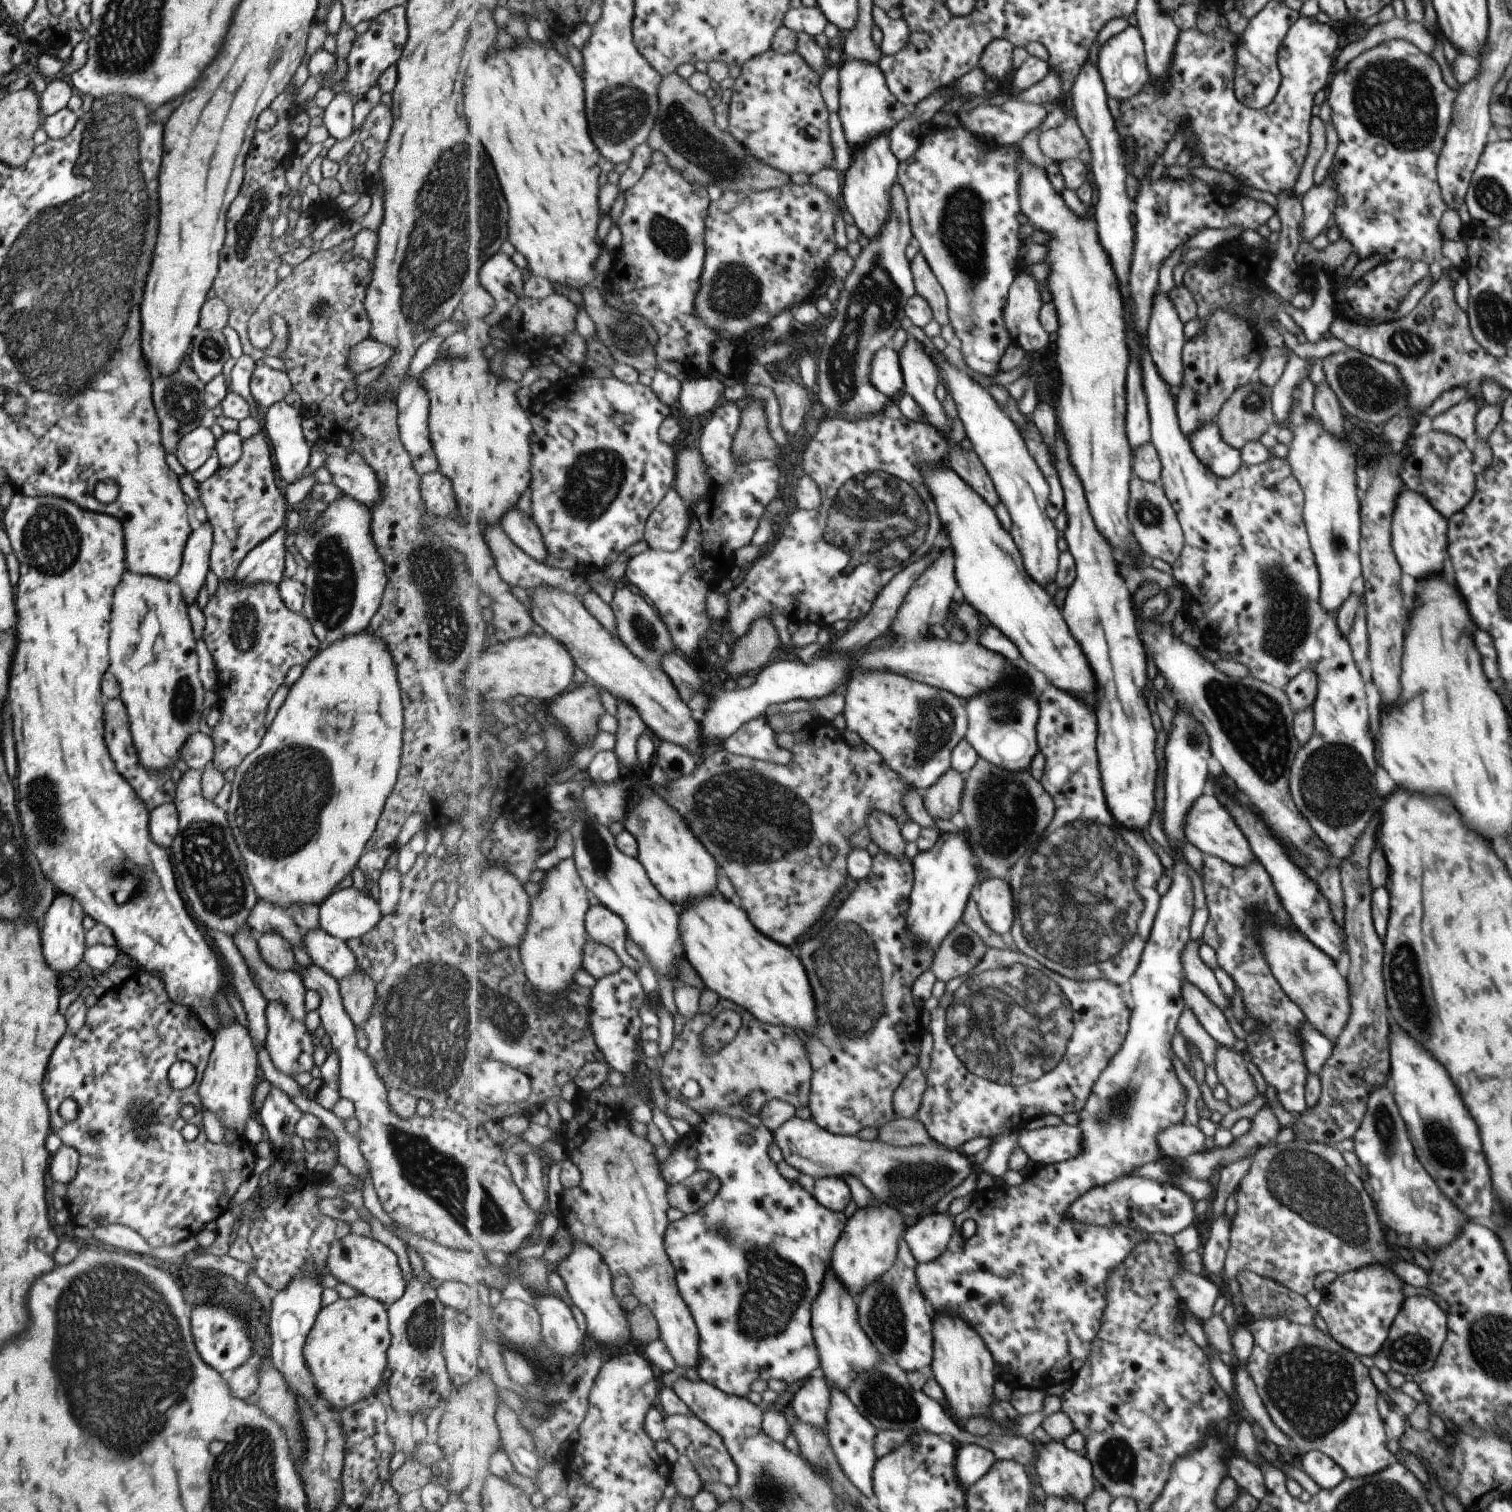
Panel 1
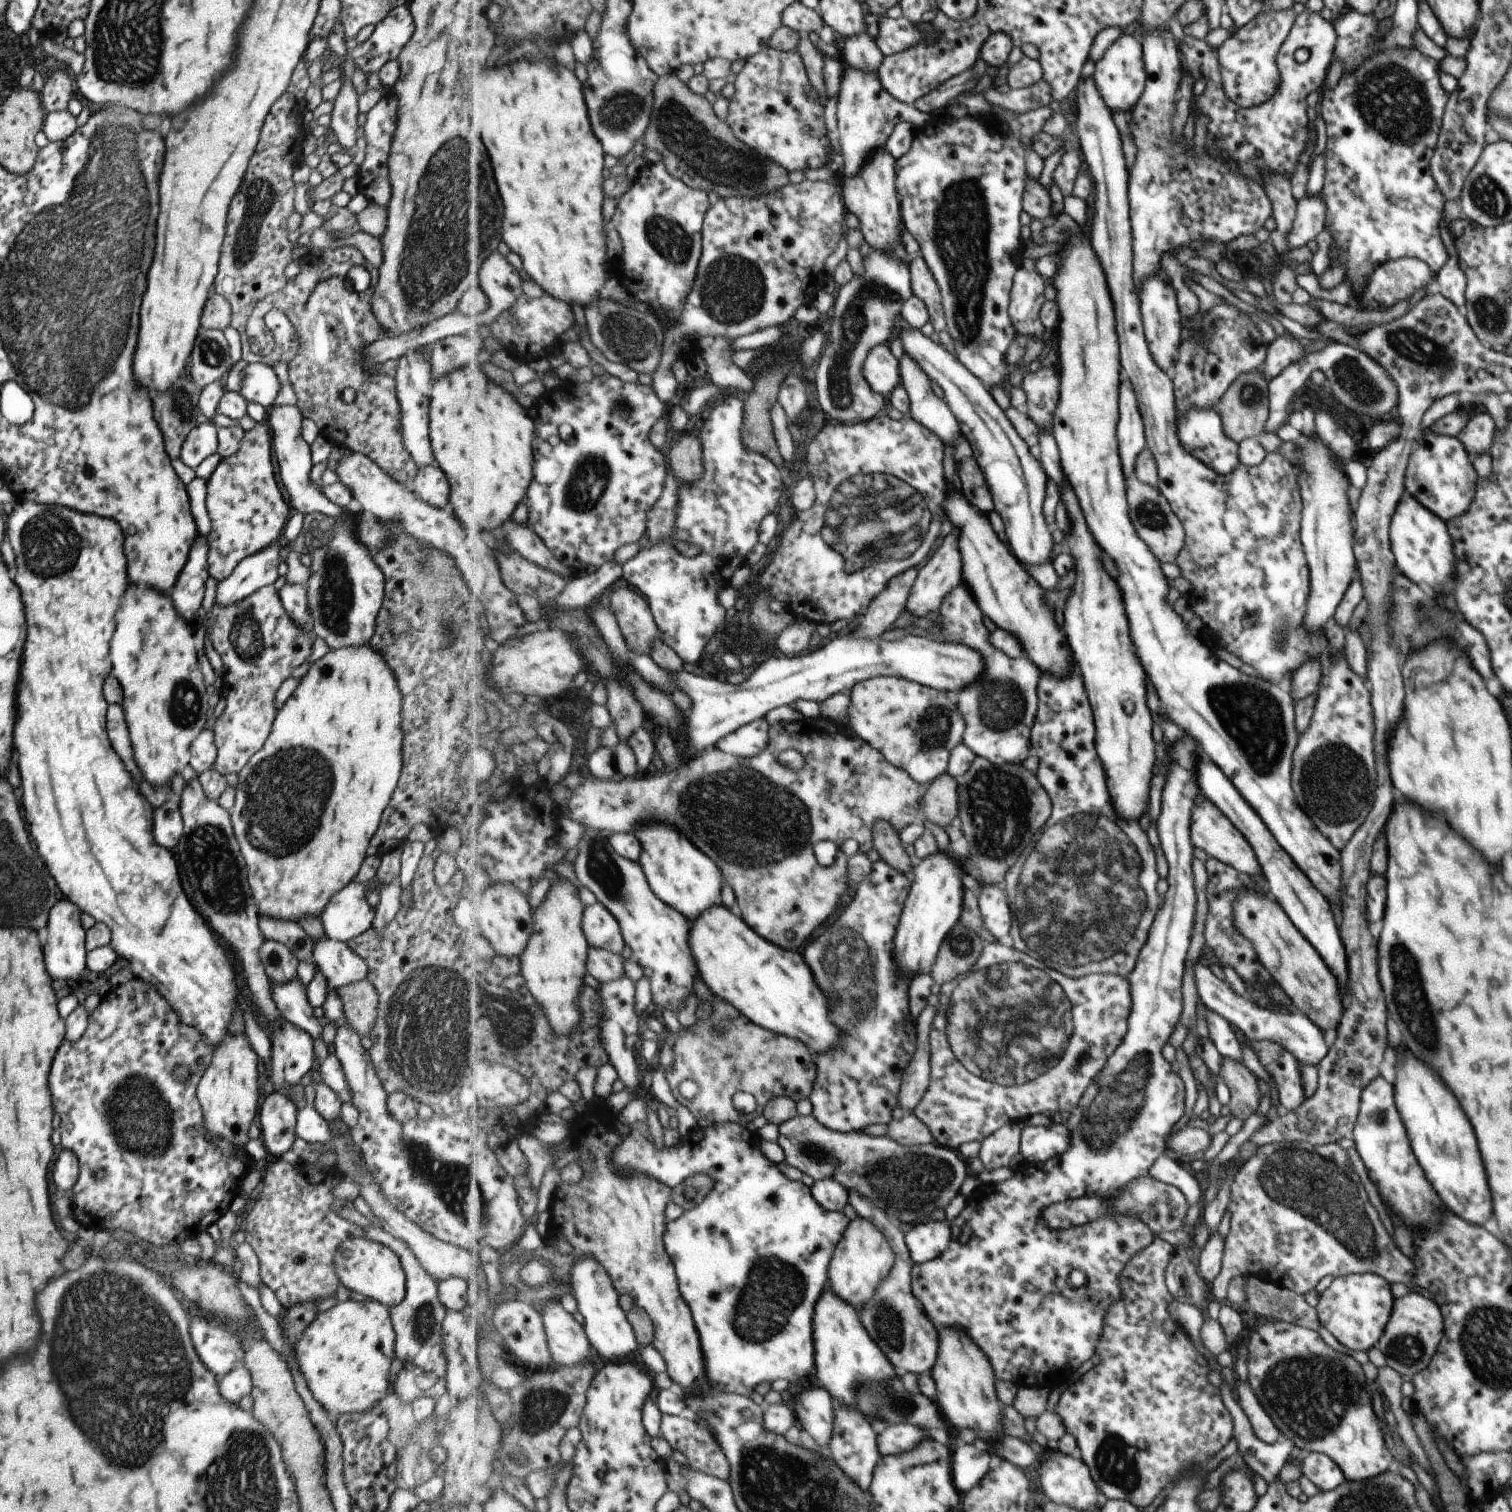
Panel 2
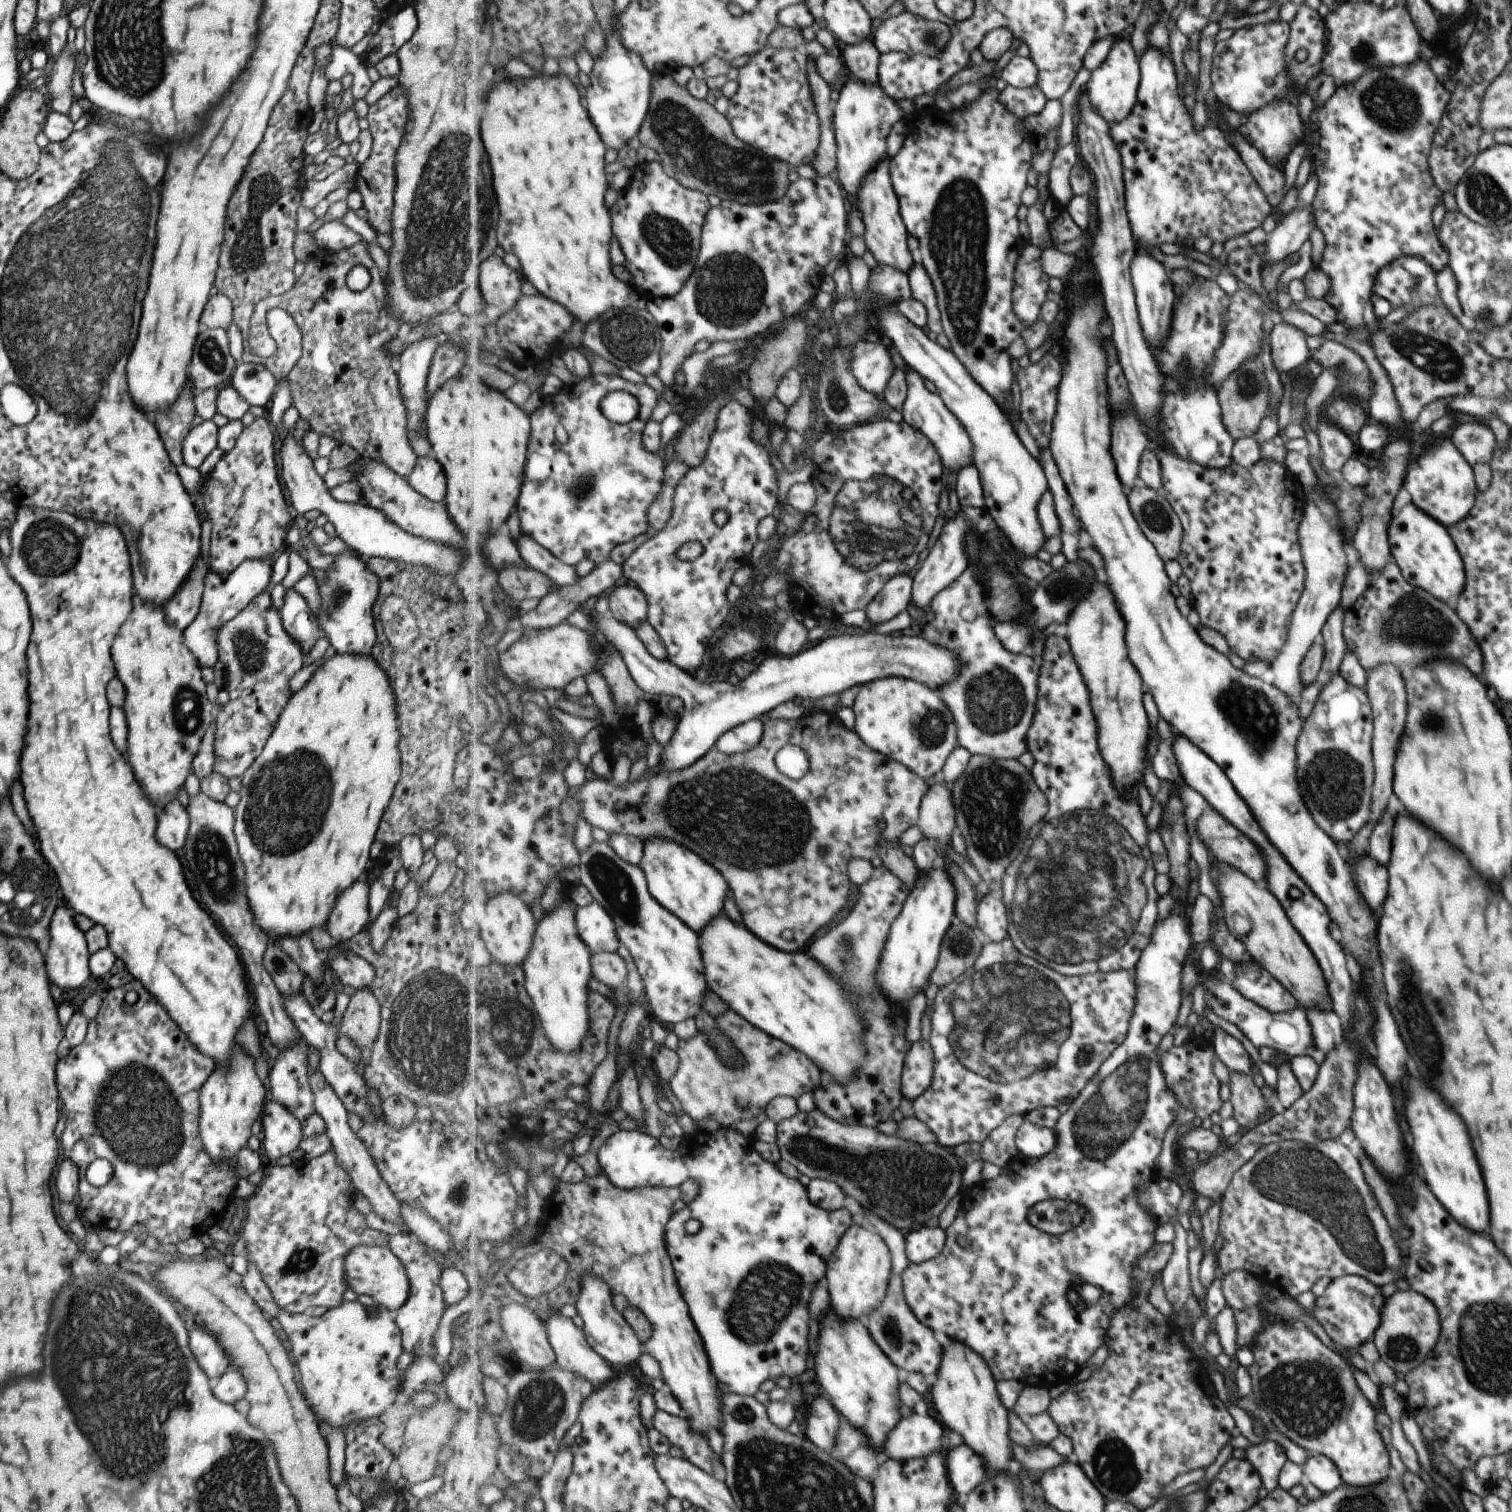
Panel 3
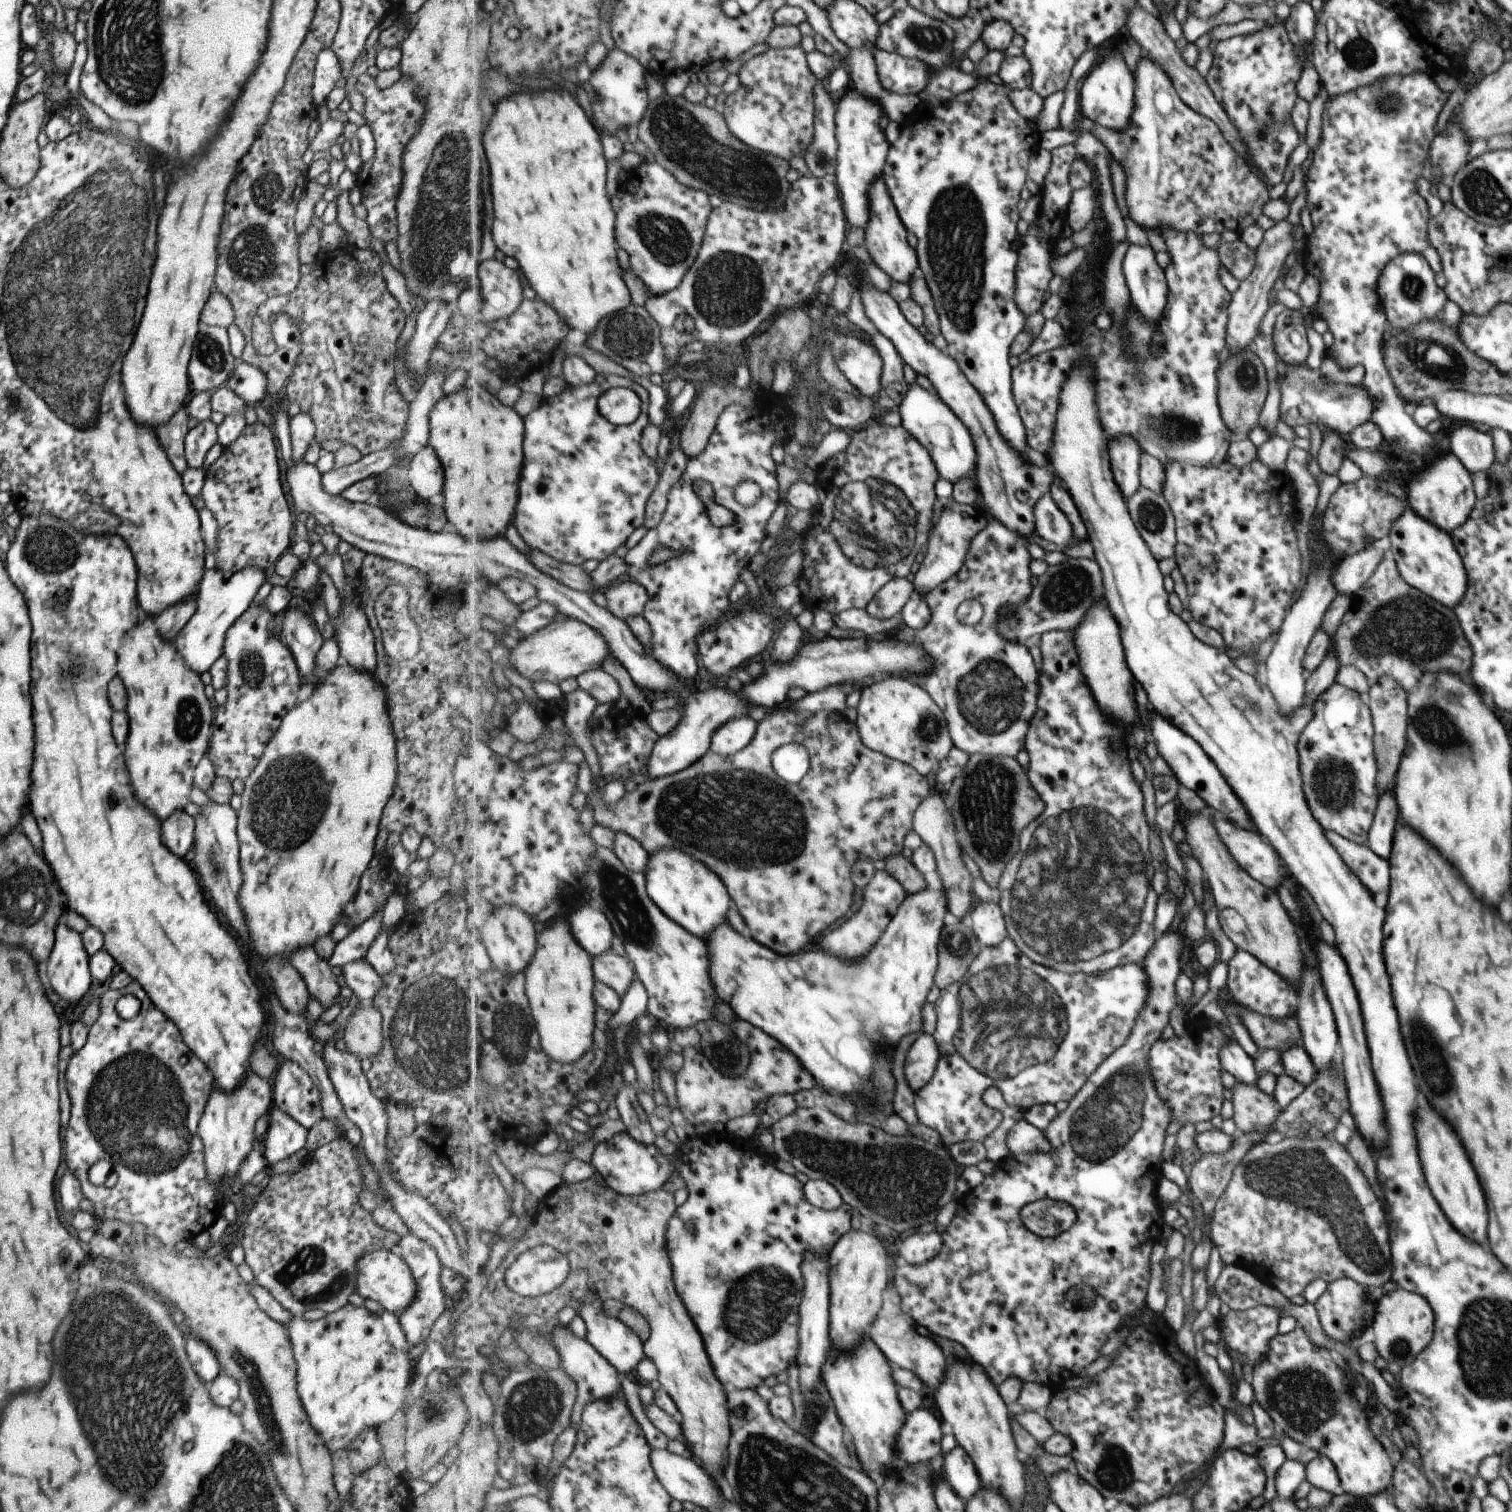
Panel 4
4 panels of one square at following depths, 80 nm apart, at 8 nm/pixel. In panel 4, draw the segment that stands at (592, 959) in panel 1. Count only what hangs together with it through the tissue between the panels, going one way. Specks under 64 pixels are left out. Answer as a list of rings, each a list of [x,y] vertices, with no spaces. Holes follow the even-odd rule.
[[[607,951],[593,958],[592,963],[596,980],[607,983],[620,994],[627,993],[632,982],[637,979],[636,969],[629,966],[626,954]]]

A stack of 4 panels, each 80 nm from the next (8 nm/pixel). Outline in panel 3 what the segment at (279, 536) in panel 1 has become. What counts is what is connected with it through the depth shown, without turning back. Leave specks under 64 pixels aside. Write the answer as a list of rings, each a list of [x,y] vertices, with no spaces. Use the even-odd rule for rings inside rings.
[[[269,559],[244,560],[227,576],[220,577],[207,571],[204,576],[203,590],[197,616],[184,628],[183,636],[185,646],[195,657],[201,667],[213,667],[218,661],[218,652],[215,646],[214,634],[216,630],[232,619],[250,600],[265,590],[269,576],[272,573],[272,562]]]

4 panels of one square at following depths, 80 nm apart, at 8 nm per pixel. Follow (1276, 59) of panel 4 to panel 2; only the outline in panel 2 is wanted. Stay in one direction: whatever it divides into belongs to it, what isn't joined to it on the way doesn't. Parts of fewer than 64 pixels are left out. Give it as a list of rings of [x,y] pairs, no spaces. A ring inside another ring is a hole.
[[[1266,4],[1259,14],[1217,47],[1222,88],[1237,106],[1259,107],[1277,90],[1280,82],[1275,55],[1296,19],[1296,13],[1297,8],[1273,10]]]

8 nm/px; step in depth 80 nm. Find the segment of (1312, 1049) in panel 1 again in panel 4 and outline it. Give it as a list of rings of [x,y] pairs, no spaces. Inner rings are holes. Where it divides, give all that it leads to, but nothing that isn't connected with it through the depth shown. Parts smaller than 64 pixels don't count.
[[[1229,990],[1228,991],[1228,996],[1227,998],[1223,997],[1223,995],[1219,995],[1216,998],[1216,1002],[1219,1006],[1219,1008],[1221,1008],[1221,1006],[1223,1006],[1223,1004],[1225,1004],[1225,1002],[1229,1002],[1229,1004],[1231,1004],[1233,1006],[1233,1008],[1235,1008],[1235,1010],[1237,1010],[1238,1014],[1239,1014],[1239,1018],[1241,1019],[1241,1024],[1245,1027],[1245,1030],[1247,1030],[1247,1034],[1249,1034],[1251,1040],[1254,1042],[1255,1046],[1257,1046],[1259,1049],[1267,1049],[1267,1048],[1273,1048],[1273,1050],[1279,1050],[1280,1052],[1283,1052],[1284,1050],[1290,1049],[1291,1047],[1295,1047],[1297,1045],[1301,1046],[1299,1040],[1300,1040],[1300,1030],[1296,1021],[1295,1017],[1289,1017],[1289,1018],[1285,1018],[1285,1019],[1271,1019],[1271,1018],[1265,1018],[1261,1013],[1256,1013],[1255,1011],[1251,1011],[1249,1010],[1247,1007],[1242,1007],[1237,1001],[1234,1001],[1231,998],[1231,994],[1229,994]]]

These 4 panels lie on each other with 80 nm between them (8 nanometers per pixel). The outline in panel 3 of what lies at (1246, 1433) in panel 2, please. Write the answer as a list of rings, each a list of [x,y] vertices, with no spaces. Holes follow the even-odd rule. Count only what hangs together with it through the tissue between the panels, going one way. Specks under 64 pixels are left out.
[[[1275,1441],[1252,1444],[1244,1449],[1244,1458],[1259,1473],[1259,1478],[1266,1492],[1271,1492],[1277,1484],[1278,1470],[1287,1460],[1283,1447]]]

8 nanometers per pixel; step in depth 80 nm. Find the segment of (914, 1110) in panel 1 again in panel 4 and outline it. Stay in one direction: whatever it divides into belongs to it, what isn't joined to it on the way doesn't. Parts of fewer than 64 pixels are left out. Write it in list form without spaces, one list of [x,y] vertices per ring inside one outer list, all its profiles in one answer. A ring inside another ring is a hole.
[[[922,1034],[910,1048],[905,1063],[905,1078],[913,1092],[931,1082],[940,1063],[940,1046],[933,1035]]]

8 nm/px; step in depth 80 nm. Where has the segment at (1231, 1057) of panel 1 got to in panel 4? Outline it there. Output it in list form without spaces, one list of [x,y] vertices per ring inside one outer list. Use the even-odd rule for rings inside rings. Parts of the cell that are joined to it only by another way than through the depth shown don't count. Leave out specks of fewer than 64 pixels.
[[[1235,1081],[1232,1086],[1232,1119],[1241,1133],[1255,1131],[1259,1138],[1267,1136],[1268,1126],[1275,1120],[1277,1110],[1271,1097],[1264,1094],[1255,1085]]]

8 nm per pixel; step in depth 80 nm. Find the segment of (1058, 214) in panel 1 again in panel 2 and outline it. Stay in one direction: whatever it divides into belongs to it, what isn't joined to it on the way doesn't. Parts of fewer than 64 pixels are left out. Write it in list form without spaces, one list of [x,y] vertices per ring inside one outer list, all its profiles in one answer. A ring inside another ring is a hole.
[[[1028,178],[1024,192],[1024,211],[1032,219],[1043,221],[1044,224],[1055,221],[1056,214],[1053,210],[1053,199],[1048,189],[1049,186],[1041,183],[1039,178]],[[1073,235],[1063,244],[1061,266],[1053,278],[1057,292],[1057,304],[1061,308],[1061,320],[1057,326],[1060,373],[1060,402],[1056,408],[1054,427],[1052,428],[1060,450],[1061,462],[1066,478],[1072,482],[1080,505],[1084,508],[1089,528],[1096,536],[1101,548],[1117,560],[1121,570],[1121,590],[1125,592],[1127,612],[1131,620],[1131,636],[1137,644],[1137,656],[1149,672],[1149,680],[1159,694],[1159,704],[1183,732],[1193,736],[1223,774],[1231,774],[1231,784],[1259,814],[1261,822],[1273,834],[1275,842],[1291,856],[1291,860],[1301,868],[1311,884],[1325,896],[1327,902],[1339,902],[1337,890],[1341,886],[1341,852],[1337,850],[1309,820],[1298,804],[1295,804],[1291,785],[1293,771],[1292,755],[1295,753],[1299,734],[1296,731],[1295,705],[1293,698],[1281,685],[1264,681],[1261,677],[1249,676],[1218,660],[1207,645],[1191,638],[1185,630],[1181,618],[1165,604],[1167,584],[1159,570],[1159,562],[1148,545],[1137,536],[1128,503],[1128,481],[1120,455],[1118,424],[1120,423],[1121,350],[1117,336],[1115,304],[1109,292],[1107,276],[1097,260],[1097,252],[1091,246],[1091,240],[1085,235]]]

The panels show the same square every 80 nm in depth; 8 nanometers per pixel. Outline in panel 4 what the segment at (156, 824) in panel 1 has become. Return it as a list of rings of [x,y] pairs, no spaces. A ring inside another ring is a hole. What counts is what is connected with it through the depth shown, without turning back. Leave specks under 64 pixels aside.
[[[182,809],[160,821],[161,842],[177,856],[187,856],[194,842],[194,818]]]

